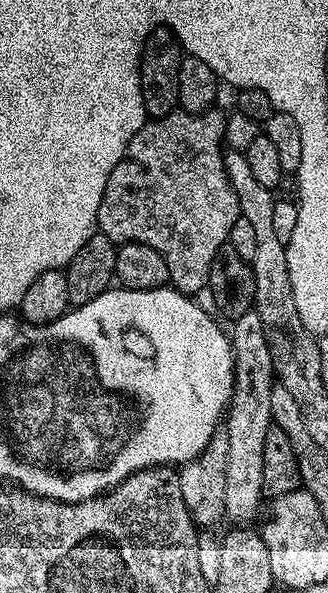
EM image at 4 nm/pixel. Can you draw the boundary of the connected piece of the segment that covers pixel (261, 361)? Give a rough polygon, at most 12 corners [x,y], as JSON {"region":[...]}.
{"region":[[256,311],[231,321],[224,516],[248,526],[266,496],[270,346]]}

